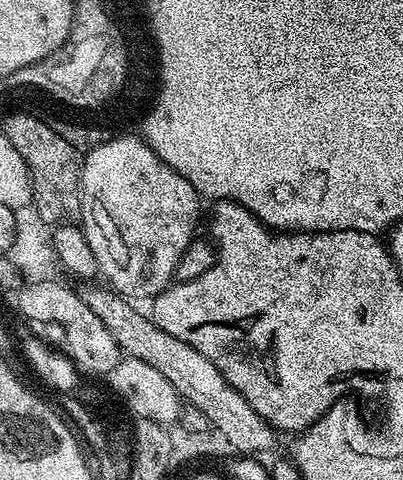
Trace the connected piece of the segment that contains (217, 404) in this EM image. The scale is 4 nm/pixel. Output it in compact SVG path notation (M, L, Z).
M96 285L85 286L88 288L83 288L79 292L82 301L86 301L86 305L90 305L90 310L98 316L98 321L102 321L102 325L106 325L106 329L110 329L110 337L114 337L114 341L120 346L121 352L127 358L142 361L146 365L151 365L158 373L162 373L162 377L166 377L166 381L170 381L170 385L174 385L174 389L180 394L181 400L204 413L209 424L213 428L216 426L224 434L225 441L236 450L236 453L258 453L254 451L268 451L271 449L272 442L278 438L277 432L261 418L259 413L248 404L240 393L228 384L226 377L222 377L222 373L214 365L214 361L202 357L202 353L198 353L198 349L194 349L194 345L190 345L186 341L178 341L178 337L170 337L170 333L166 333L166 329L158 326L145 312L143 315L136 308L139 306L135 302L125 299L123 295L116 294L107 286L92 286Z

